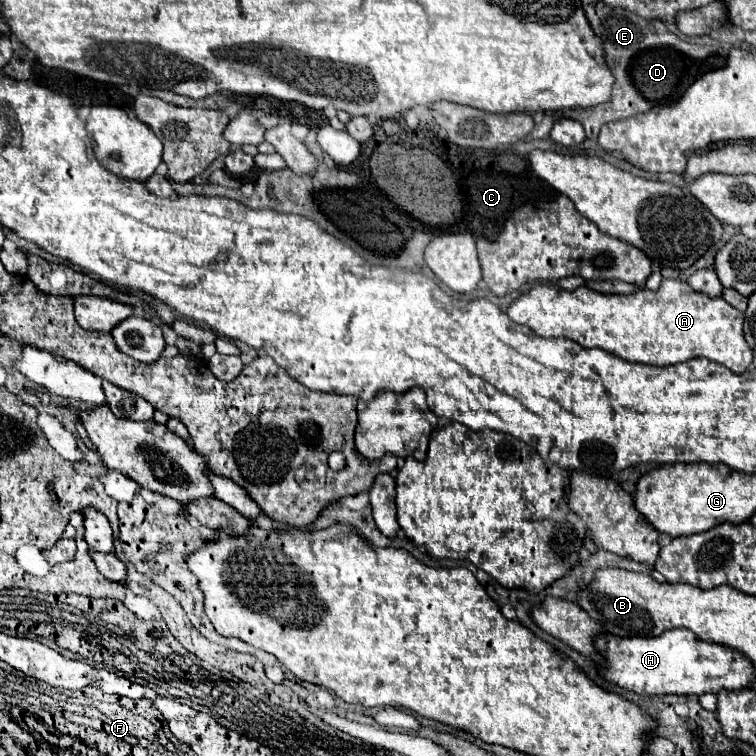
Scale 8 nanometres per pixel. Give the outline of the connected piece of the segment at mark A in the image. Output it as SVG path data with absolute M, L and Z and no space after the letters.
M662 280L656 292L648 288L638 288L632 294L600 294L586 286L568 292L568 290L560 290L558 286L540 284L530 292L522 294L516 302L512 302L508 306L508 316L516 324L530 326L542 338L566 336L584 348L602 348L628 362L670 366L670 364L686 362L690 358L708 358L718 364L724 364L736 374L746 372L748 366L752 364L752 350L746 344L742 334L744 314L728 306L724 298L708 298L706 294L692 290L682 280Z

